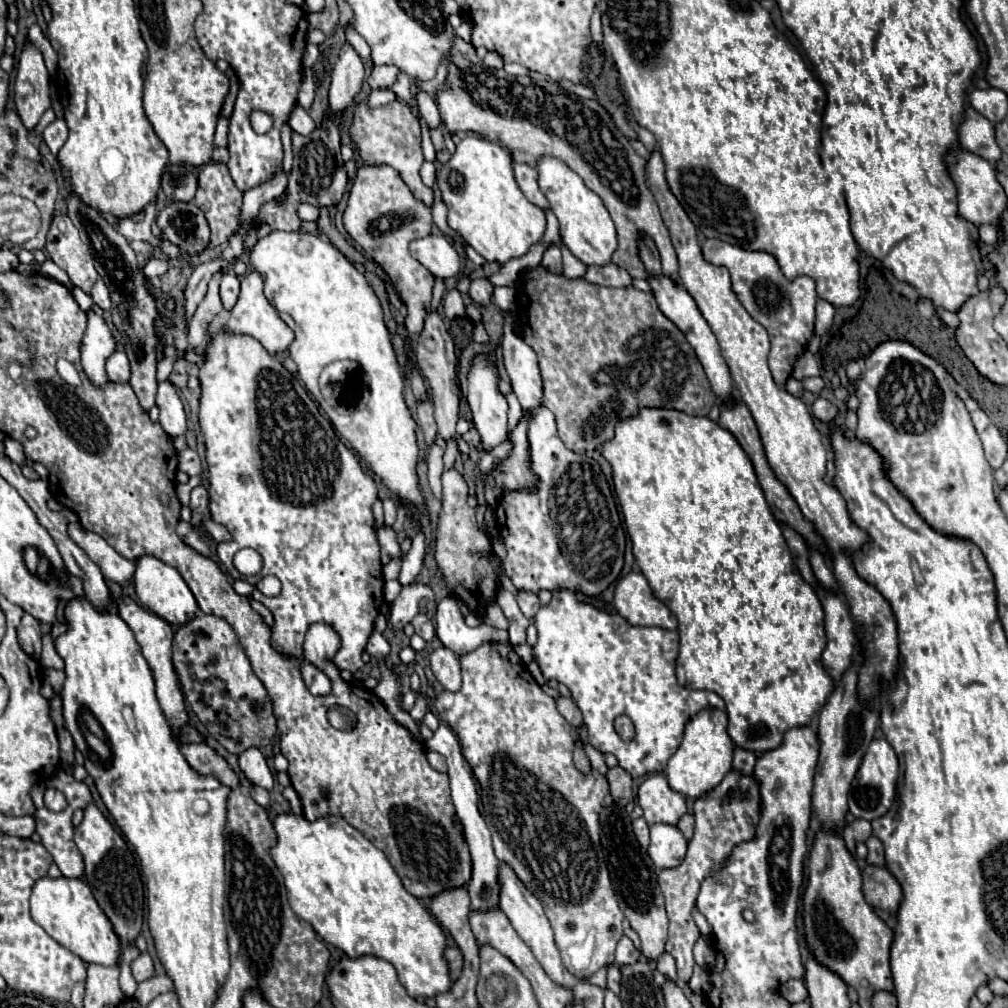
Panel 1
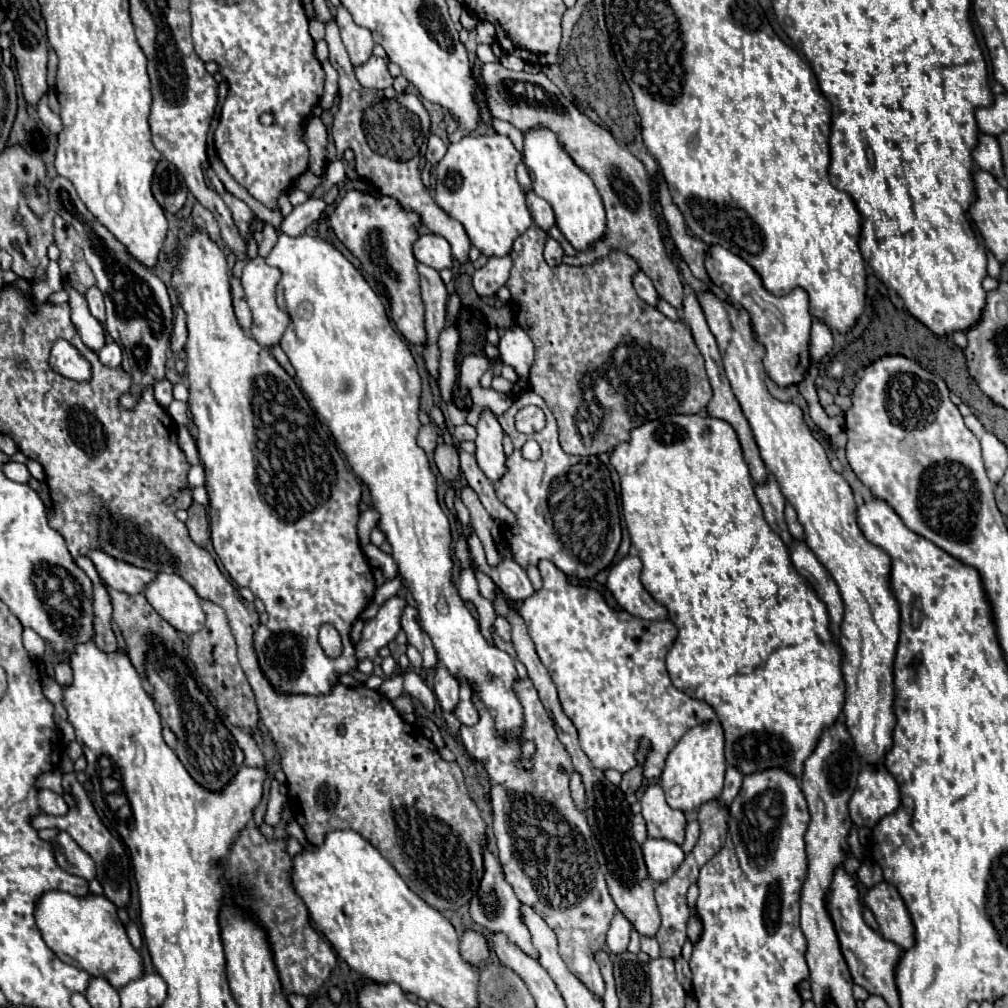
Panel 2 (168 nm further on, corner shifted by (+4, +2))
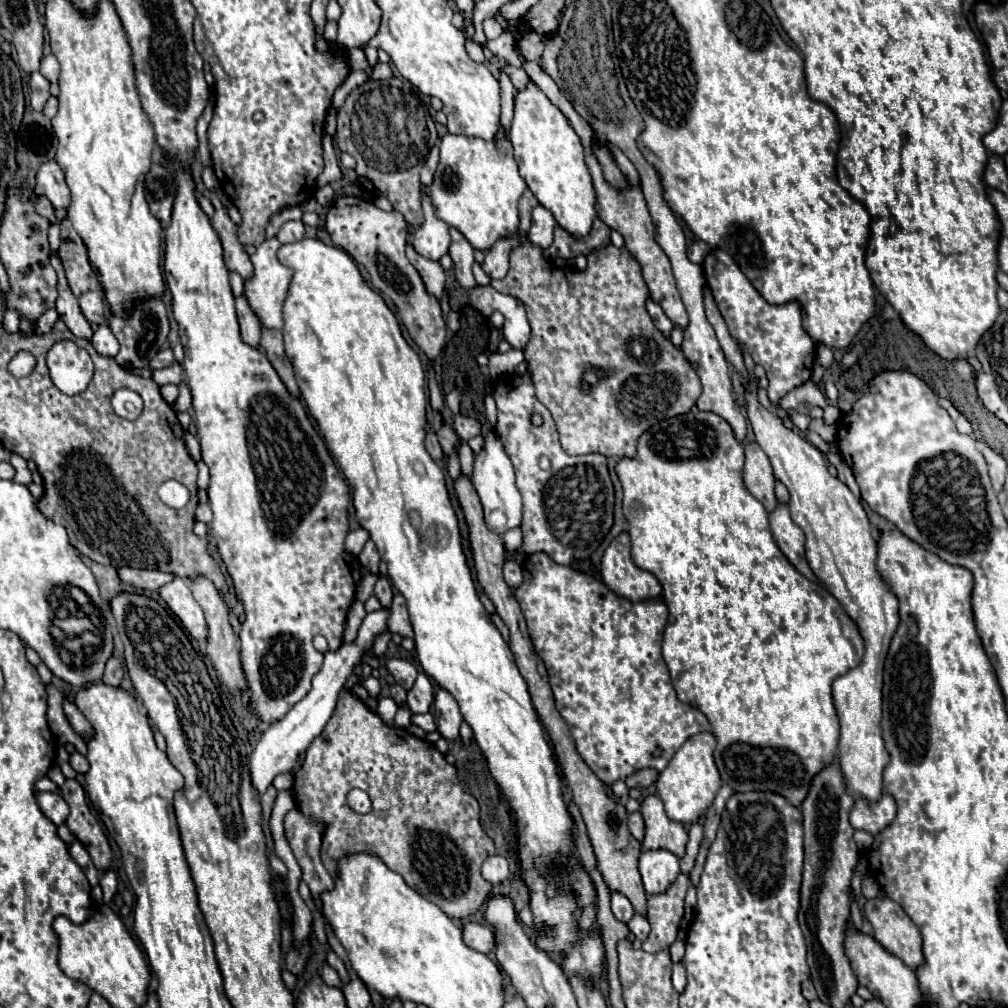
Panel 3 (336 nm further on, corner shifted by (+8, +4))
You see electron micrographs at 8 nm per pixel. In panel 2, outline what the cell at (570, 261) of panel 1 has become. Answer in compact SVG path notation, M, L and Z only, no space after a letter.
M492 62L482 68L482 94L494 118L506 120L522 132L528 132L536 126L548 126L550 130L558 132L566 152L594 180L594 186L602 196L608 218L606 238L598 242L598 246L582 250L578 256L564 256L562 262L570 266L582 266L592 264L598 258L604 258L610 250L624 250L640 264L640 270L654 282L660 298L664 298L670 306L680 310L684 286L678 268L666 256L660 226L652 216L650 184L644 164L626 148L618 146L606 128L594 124L576 108L574 102L568 102L562 96L562 92L542 72L514 72L504 68L500 62Z

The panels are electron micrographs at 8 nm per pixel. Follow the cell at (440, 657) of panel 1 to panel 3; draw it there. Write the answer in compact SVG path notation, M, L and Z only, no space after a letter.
M440 688L434 696L434 718L436 718L438 732L442 734L442 738L446 738L446 740L458 738L462 714L460 714L460 708L458 708L458 702L454 700L454 696L444 688Z

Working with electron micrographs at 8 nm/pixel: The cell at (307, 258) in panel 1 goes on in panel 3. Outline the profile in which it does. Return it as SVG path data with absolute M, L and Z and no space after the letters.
M302 238L292 244L282 244L278 260L294 270L288 296L284 300L284 344L296 374L300 394L308 406L308 412L316 418L326 446L338 466L342 468L356 508L356 520L370 532L382 560L388 564L388 576L402 592L408 604L410 622L414 628L414 642L418 660L424 672L446 688L458 702L464 720L470 724L478 746L482 748L490 772L498 782L510 812L518 818L520 858L530 890L530 908L536 916L536 924L550 924L550 930L538 932L538 948L554 954L562 960L566 974L584 976L590 984L602 972L604 946L600 936L588 932L588 936L576 936L578 908L574 896L556 896L548 900L544 896L544 880L540 878L546 862L560 860L556 852L572 848L572 820L562 796L562 780L558 766L552 758L552 750L546 742L544 730L538 722L538 714L530 702L530 694L524 678L520 676L514 656L500 632L486 614L478 600L470 568L462 554L458 520L452 510L444 474L424 448L424 424L426 424L426 394L424 394L424 370L418 354L408 346L398 326L396 316L386 306L380 294L368 288L358 272L356 262L342 248L326 246L314 238Z

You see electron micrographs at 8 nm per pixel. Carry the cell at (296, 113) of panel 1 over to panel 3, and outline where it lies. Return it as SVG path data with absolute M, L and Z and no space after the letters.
M324 134L322 138L322 148L324 148L324 170L322 174L316 178L316 184L322 188L326 184L330 184L332 180L338 180L342 176L340 168L338 168L338 160L336 160L336 152L334 152L334 144L332 144L332 136Z

